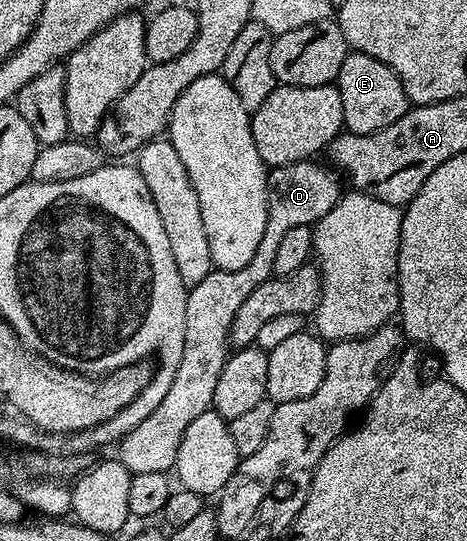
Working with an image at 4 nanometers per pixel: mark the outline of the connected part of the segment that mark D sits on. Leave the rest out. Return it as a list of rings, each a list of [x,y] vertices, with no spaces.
[[[302,159],[268,170],[265,237],[261,237],[261,245],[257,245],[253,261],[249,261],[245,269],[236,271],[212,269],[205,281],[188,290],[185,345],[181,349],[181,365],[177,365],[177,373],[173,376],[169,391],[161,398],[161,405],[150,408],[148,415],[136,427],[132,426],[117,443],[119,463],[125,465],[125,469],[132,475],[170,472],[174,468],[177,449],[181,449],[181,437],[185,437],[185,429],[189,429],[190,423],[201,417],[201,413],[212,410],[213,389],[217,389],[217,377],[221,377],[221,369],[229,354],[233,317],[237,315],[237,309],[241,309],[245,297],[249,297],[249,293],[253,293],[257,285],[272,278],[273,256],[277,253],[281,237],[285,237],[289,229],[311,227],[318,223],[325,217],[325,213],[329,213],[329,209],[333,209],[333,205],[337,205],[341,198],[340,176],[330,166],[322,167],[315,162],[319,161]]]

